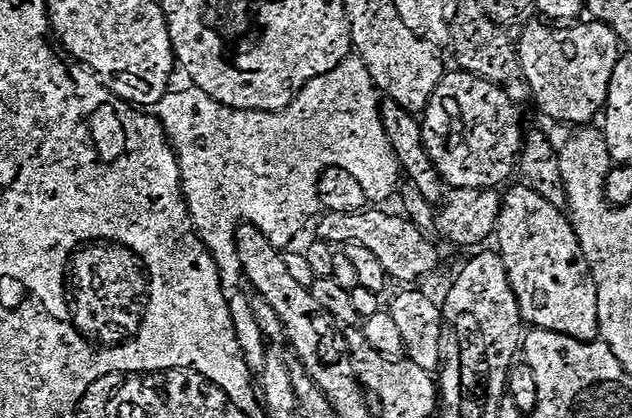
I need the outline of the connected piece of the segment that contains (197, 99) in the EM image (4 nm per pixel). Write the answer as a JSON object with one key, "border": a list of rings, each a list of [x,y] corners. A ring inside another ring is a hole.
{"border":[[[358,55],[344,57],[338,67],[307,81],[285,109],[235,109],[218,103],[218,99],[206,95],[206,91],[187,88],[169,88],[154,109],[176,150],[176,161],[180,164],[180,190],[188,204],[192,226],[214,259],[220,286],[225,291],[235,290],[239,286],[236,284],[242,281],[236,250],[237,225],[247,223],[258,227],[270,243],[288,247],[284,245],[290,244],[303,231],[304,224],[317,216],[320,200],[316,184],[320,172],[328,165],[350,171],[350,175],[362,183],[369,202],[384,203],[380,201],[397,192],[398,166],[380,118],[381,98],[366,63]]]}

